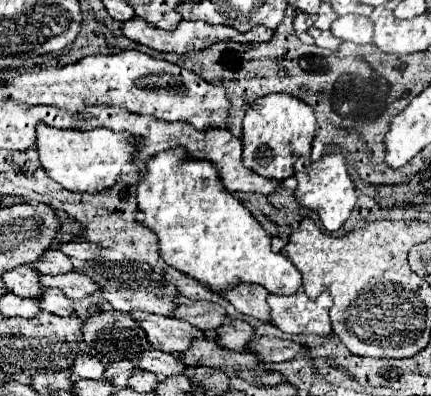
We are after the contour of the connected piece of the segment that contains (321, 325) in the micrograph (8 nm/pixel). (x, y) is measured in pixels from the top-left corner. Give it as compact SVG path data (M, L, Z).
M304 291L288 297L270 295L268 305L272 309L274 325L284 333L314 333L320 337L328 337L332 333L328 317L332 297L328 293L322 293L314 301L310 301Z

